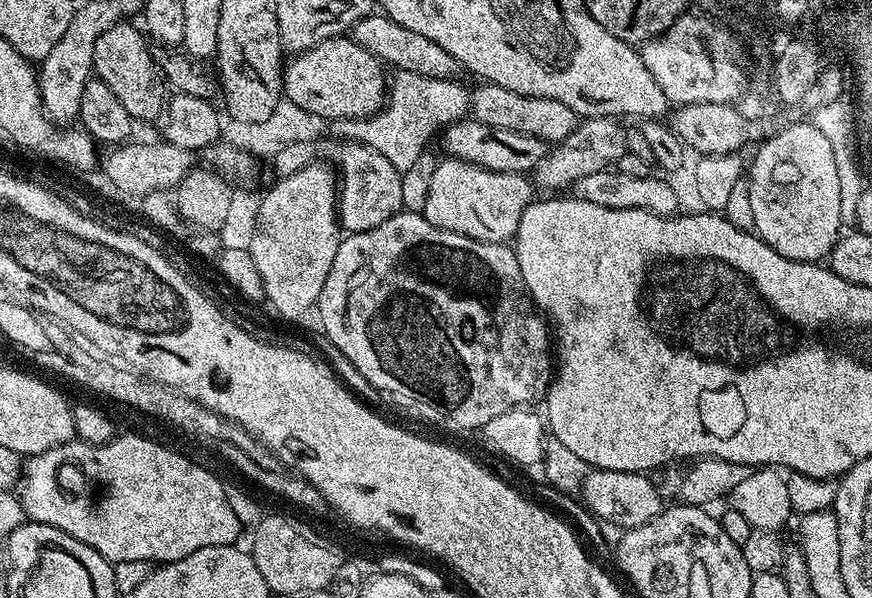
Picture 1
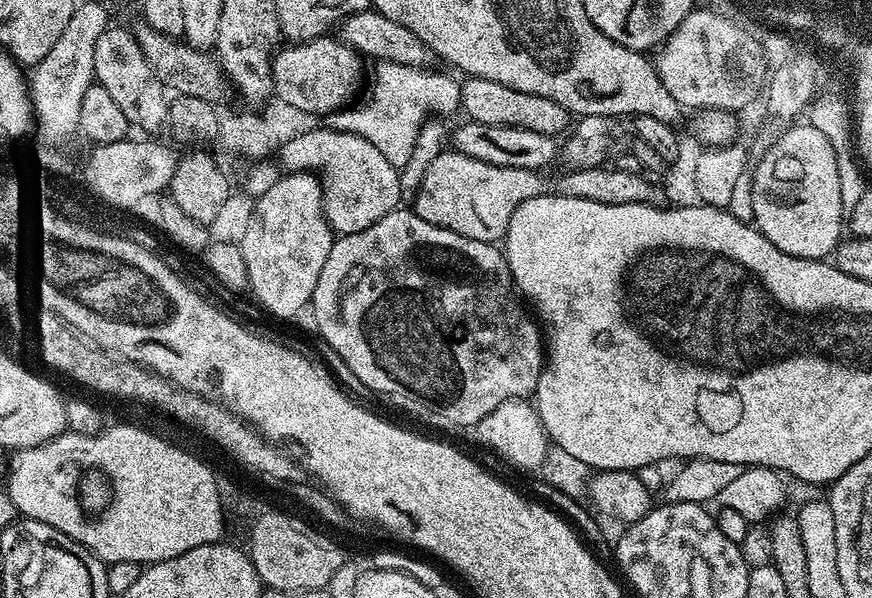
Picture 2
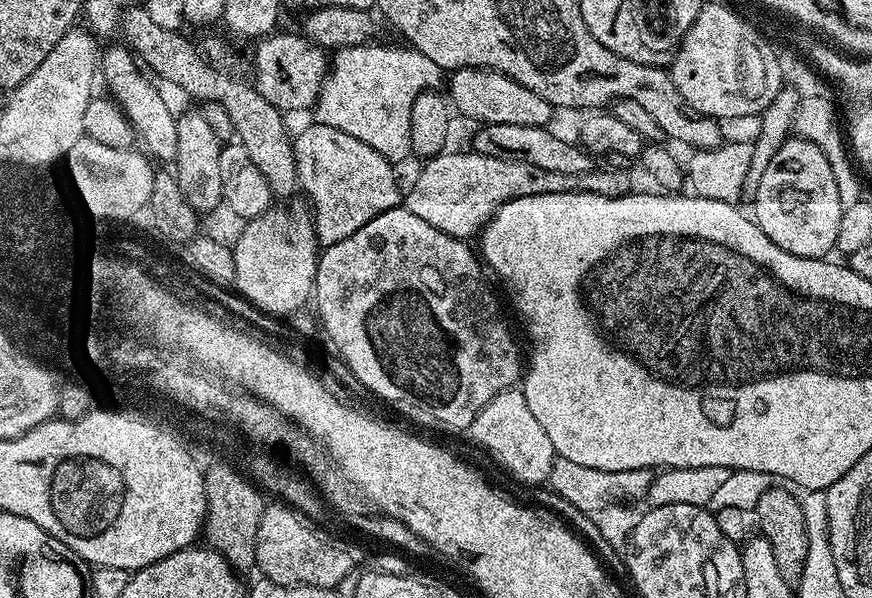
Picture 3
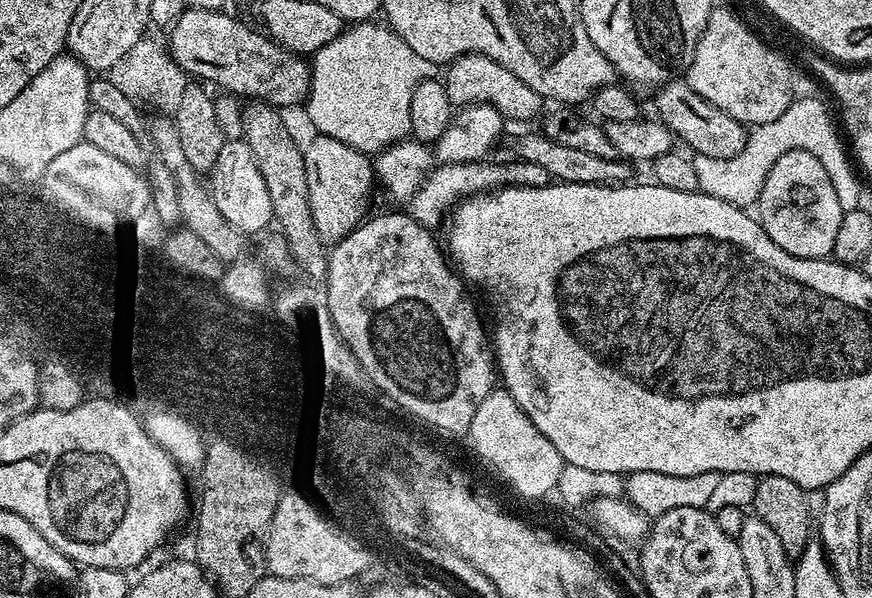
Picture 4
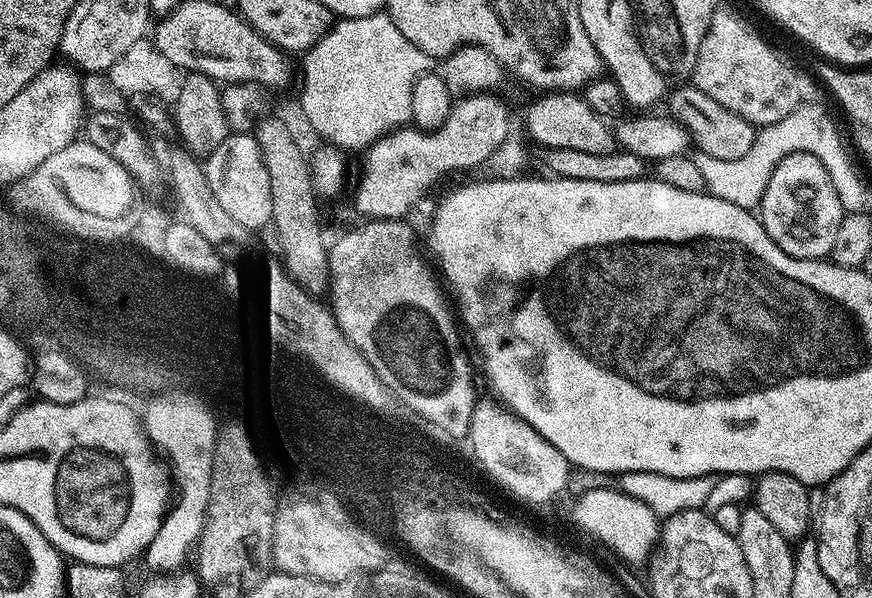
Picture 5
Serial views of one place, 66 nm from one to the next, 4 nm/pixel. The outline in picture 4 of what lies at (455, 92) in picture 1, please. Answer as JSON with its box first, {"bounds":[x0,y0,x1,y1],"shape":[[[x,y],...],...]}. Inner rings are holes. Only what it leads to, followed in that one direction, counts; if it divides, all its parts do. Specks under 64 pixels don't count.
{"bounds":[308,22,434,154],"shape":[[[356,22],[340,33],[334,42],[322,46],[310,60],[312,81],[308,87],[308,120],[321,136],[329,136],[357,148],[367,154],[379,154],[385,148],[409,135],[410,98],[414,98],[414,86],[433,75],[434,65],[419,54],[414,54],[398,34],[383,23]]]}

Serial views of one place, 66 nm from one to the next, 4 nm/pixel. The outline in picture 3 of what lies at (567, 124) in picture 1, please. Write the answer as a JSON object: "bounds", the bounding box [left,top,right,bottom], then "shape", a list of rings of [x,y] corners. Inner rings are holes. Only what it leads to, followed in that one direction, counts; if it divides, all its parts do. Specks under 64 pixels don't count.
{"bounds":[446,68,554,126],"shape":[[[457,68],[447,77],[446,96],[451,107],[477,125],[501,124],[502,126],[538,126],[551,125],[554,109],[546,98],[538,98],[534,90],[526,90],[514,78],[501,72],[491,72],[489,68]]]}

